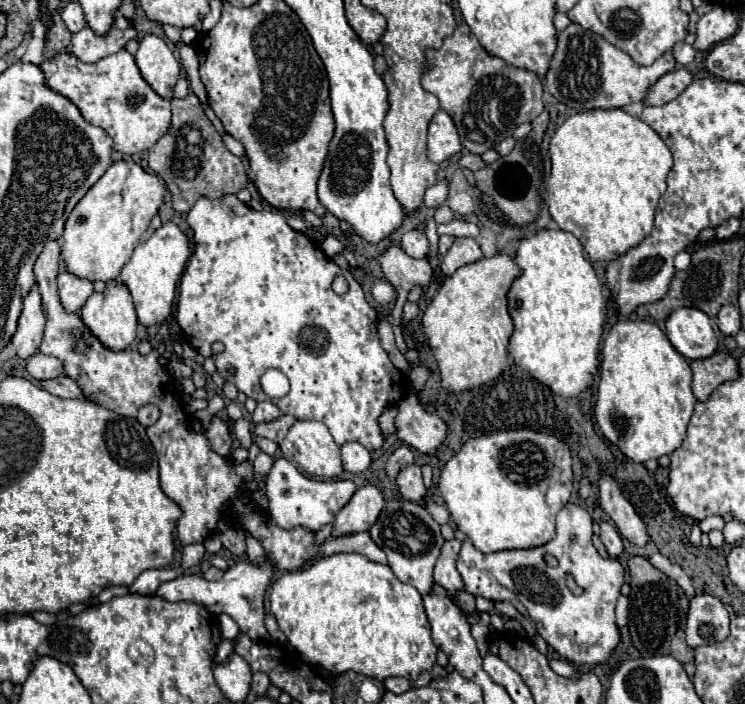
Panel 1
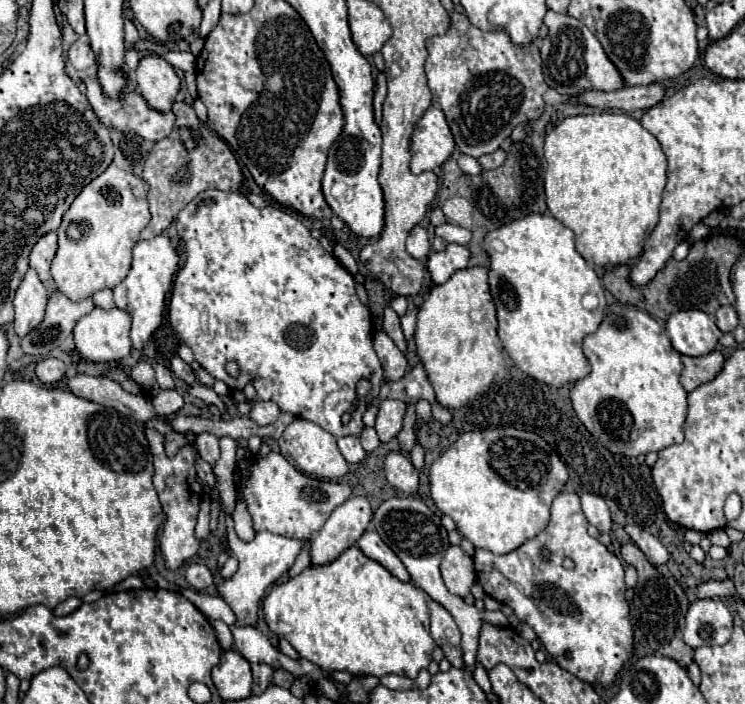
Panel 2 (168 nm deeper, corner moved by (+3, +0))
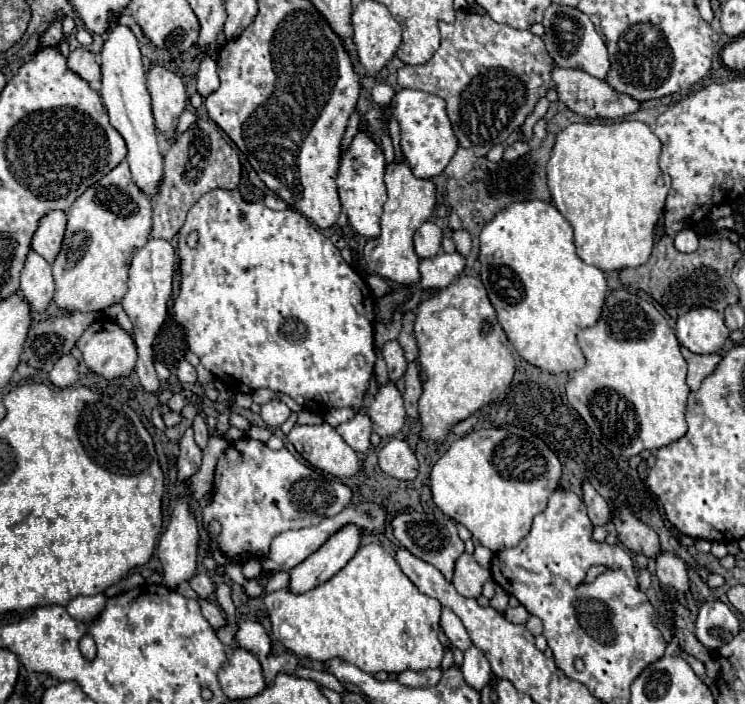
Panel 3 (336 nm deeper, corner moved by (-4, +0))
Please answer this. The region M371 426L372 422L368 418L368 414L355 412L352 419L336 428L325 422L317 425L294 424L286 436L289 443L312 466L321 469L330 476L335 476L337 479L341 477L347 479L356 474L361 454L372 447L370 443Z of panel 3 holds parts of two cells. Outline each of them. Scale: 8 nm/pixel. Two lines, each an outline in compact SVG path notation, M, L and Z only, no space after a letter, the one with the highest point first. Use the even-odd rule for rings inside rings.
M355 412L352 419L338 425L335 429L354 451L362 454L372 447L370 443L371 426L372 422L368 414Z
M328 423L294 424L286 436L304 460L326 474L337 479L356 474L361 454L354 451Z

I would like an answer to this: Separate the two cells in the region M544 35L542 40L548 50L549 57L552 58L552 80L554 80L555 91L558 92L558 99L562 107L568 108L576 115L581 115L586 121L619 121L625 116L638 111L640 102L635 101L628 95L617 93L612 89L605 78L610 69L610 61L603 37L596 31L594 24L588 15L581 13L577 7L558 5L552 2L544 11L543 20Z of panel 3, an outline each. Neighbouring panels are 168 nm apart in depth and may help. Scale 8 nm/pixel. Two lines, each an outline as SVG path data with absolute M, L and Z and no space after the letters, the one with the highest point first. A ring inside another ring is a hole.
M552 2L544 11L541 22L545 30L542 40L552 62L564 68L582 69L592 77L605 80L610 69L606 44L588 15L581 13L577 7Z
M553 62L551 76L562 107L568 108L576 115L581 115L586 121L619 121L640 108L640 102L628 95L617 93L606 80L592 77L582 69L564 68Z

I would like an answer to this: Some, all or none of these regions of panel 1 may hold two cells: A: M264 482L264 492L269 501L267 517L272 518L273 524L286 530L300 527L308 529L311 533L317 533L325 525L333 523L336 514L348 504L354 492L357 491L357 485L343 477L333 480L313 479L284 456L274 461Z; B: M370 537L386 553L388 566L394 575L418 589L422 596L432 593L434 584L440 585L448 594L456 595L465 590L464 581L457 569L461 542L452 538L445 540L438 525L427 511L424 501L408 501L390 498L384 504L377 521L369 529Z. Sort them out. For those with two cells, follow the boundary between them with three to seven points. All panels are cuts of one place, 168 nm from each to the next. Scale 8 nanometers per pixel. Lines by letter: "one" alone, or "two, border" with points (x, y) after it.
A: one
B: two, border (445, 540), (432, 570), (435, 583)

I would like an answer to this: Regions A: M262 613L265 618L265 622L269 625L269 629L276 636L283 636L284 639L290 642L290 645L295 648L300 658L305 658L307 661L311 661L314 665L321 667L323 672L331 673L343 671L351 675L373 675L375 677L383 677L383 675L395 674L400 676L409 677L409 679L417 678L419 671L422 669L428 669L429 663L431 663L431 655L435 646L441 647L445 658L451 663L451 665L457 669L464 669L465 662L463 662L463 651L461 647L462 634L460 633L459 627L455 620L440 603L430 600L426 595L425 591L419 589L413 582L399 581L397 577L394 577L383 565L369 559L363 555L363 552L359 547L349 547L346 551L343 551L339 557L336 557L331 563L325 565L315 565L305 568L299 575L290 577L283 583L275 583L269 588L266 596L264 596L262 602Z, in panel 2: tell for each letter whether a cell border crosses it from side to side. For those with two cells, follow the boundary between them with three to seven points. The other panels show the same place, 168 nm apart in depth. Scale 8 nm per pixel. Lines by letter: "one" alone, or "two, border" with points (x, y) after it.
A: two, border (429, 599), (427, 601), (429, 634), (436, 644)

